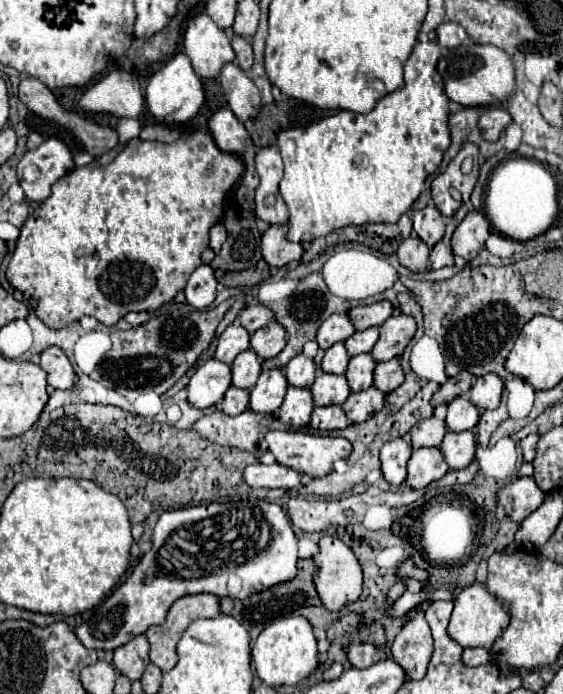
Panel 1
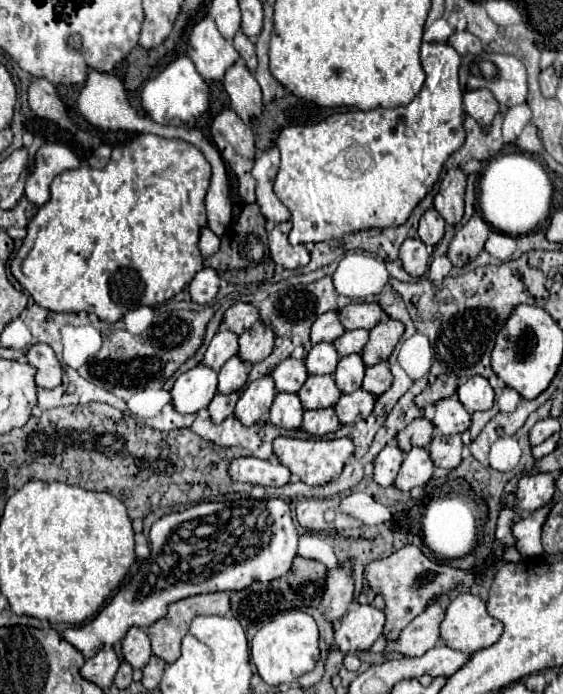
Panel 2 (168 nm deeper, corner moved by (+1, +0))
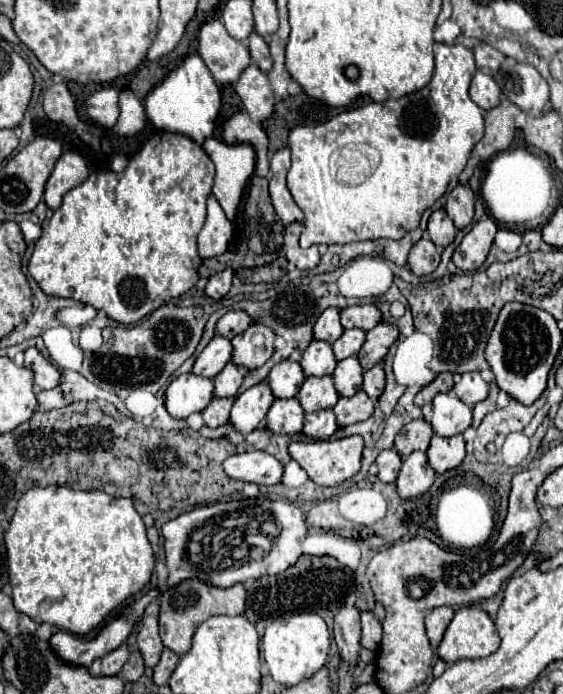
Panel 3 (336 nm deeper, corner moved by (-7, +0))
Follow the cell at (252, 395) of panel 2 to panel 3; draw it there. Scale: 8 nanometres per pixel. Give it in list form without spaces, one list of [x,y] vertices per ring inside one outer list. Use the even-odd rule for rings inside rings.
[[[264,382],[248,388],[244,394],[236,398],[232,412],[230,412],[230,424],[234,424],[234,428],[240,430],[242,434],[248,434],[260,428],[274,400],[276,398],[270,386]]]

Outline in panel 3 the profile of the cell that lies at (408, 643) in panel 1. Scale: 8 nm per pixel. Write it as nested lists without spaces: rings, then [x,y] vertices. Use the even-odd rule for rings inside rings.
[[[438,606],[438,608],[434,608],[426,616],[426,620],[424,620],[424,624],[426,624],[426,636],[430,640],[432,650],[436,650],[438,644],[442,642],[442,634],[448,628],[452,616],[454,616],[454,610],[450,606]]]

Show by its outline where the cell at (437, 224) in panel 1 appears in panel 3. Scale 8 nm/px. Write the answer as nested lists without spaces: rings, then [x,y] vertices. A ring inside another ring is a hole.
[[[444,210],[432,212],[432,216],[428,220],[428,236],[438,246],[448,246],[454,240],[456,226],[454,226],[454,222],[448,218],[448,214]]]

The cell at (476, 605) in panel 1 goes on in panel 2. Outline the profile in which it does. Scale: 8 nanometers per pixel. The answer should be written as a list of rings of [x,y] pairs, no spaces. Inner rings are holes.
[[[470,592],[458,594],[458,596],[450,602],[450,606],[448,606],[448,610],[446,610],[446,618],[444,618],[442,624],[440,624],[440,638],[442,638],[444,646],[454,648],[454,650],[460,650],[460,652],[464,652],[464,654],[474,654],[476,650],[488,648],[488,646],[492,646],[500,636],[502,636],[502,624],[500,624],[496,618],[492,618],[492,616],[486,612],[486,604],[484,604],[478,596],[474,596],[474,594],[470,594]]]

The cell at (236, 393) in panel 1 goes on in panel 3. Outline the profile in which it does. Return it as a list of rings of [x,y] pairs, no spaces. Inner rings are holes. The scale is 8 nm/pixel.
[[[214,398],[206,408],[204,408],[204,420],[208,426],[218,428],[228,424],[230,420],[230,408],[234,404],[234,398]]]

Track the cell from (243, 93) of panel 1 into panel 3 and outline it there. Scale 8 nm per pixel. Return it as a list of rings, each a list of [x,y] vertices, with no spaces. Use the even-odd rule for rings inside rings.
[[[252,62],[236,82],[236,92],[254,122],[264,122],[274,110],[274,92],[268,76]]]

